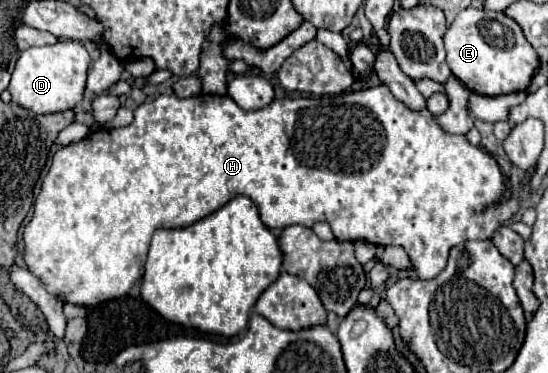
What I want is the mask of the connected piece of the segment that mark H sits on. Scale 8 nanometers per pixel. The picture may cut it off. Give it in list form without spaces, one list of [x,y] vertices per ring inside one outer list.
[[[380,84],[380,86],[374,86],[374,88],[366,88],[366,90],[360,90],[360,92],[346,92],[346,94],[338,94],[338,96],[310,96],[310,98],[282,98],[282,100],[274,100],[272,104],[268,104],[266,108],[262,110],[256,110],[256,112],[250,112],[250,110],[242,110],[230,96],[214,96],[214,94],[200,94],[200,96],[192,96],[192,98],[178,98],[178,96],[158,96],[156,100],[152,102],[146,102],[146,104],[140,104],[136,110],[134,110],[134,122],[126,128],[116,128],[116,130],[106,130],[106,128],[100,128],[98,132],[90,132],[84,140],[76,142],[76,144],[68,144],[68,146],[62,146],[56,150],[54,158],[52,158],[52,166],[42,182],[42,190],[36,198],[36,204],[34,204],[34,214],[32,214],[32,220],[28,222],[28,226],[24,228],[24,260],[28,264],[28,270],[38,276],[42,280],[42,284],[48,288],[50,294],[54,294],[58,300],[62,302],[72,302],[72,304],[80,304],[80,306],[96,306],[100,302],[106,302],[106,300],[112,300],[112,298],[120,298],[124,296],[130,286],[142,278],[144,274],[144,262],[146,262],[146,254],[148,254],[148,246],[150,246],[150,240],[152,240],[152,232],[156,228],[180,228],[180,226],[188,226],[188,224],[194,224],[196,220],[212,214],[214,210],[222,208],[228,200],[236,198],[236,196],[248,196],[256,206],[258,206],[258,212],[260,212],[260,220],[266,228],[270,230],[282,230],[286,226],[292,226],[292,224],[302,224],[302,226],[308,226],[312,228],[314,224],[318,222],[328,222],[336,240],[348,240],[348,242],[370,242],[374,246],[402,246],[408,254],[408,258],[412,260],[412,266],[416,270],[416,276],[420,280],[432,280],[436,278],[436,274],[440,274],[440,270],[444,270],[446,266],[446,260],[448,260],[448,252],[452,250],[452,246],[460,246],[468,240],[492,240],[492,236],[498,232],[498,228],[502,228],[506,222],[510,222],[514,218],[514,214],[518,212],[520,208],[520,200],[514,198],[514,196],[506,196],[506,182],[504,182],[504,174],[500,172],[496,160],[480,146],[472,146],[466,136],[454,136],[454,134],[448,134],[446,130],[440,128],[440,124],[434,120],[434,116],[424,108],[424,110],[408,110],[408,106],[404,106],[400,100],[394,98],[394,94],[388,90],[388,86]]]

